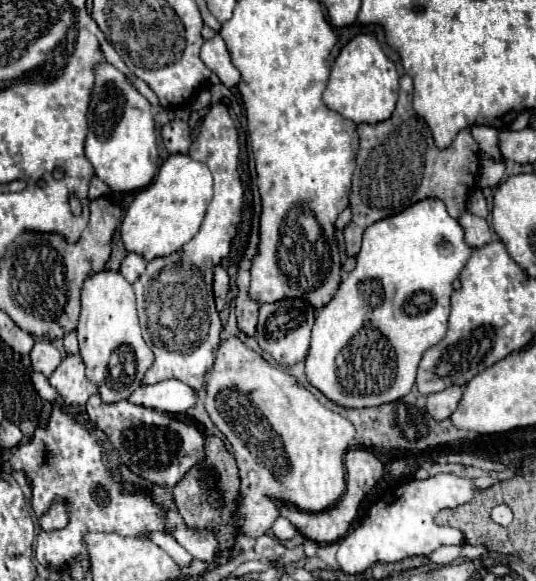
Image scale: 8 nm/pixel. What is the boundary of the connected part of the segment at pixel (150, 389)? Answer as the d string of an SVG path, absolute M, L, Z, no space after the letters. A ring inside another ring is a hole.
M166 379L154 385L138 387L128 401L134 405L158 409L164 413L186 413L196 405L198 393L180 379Z

